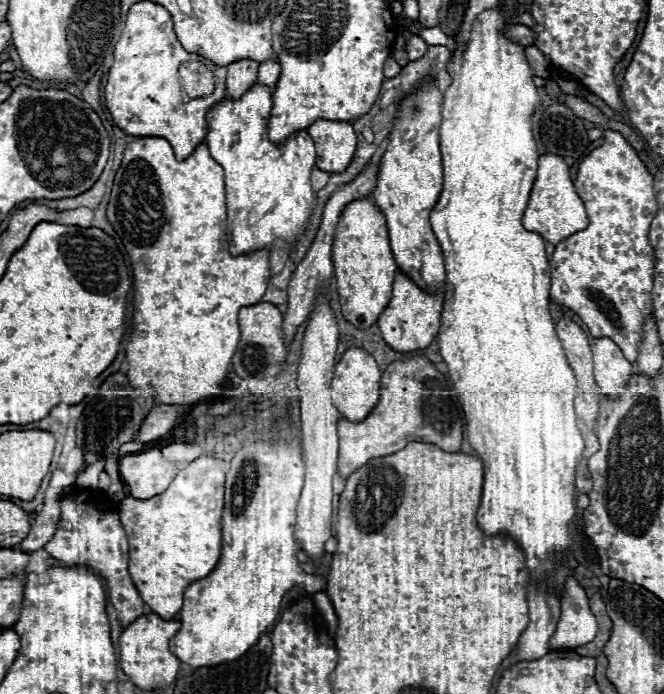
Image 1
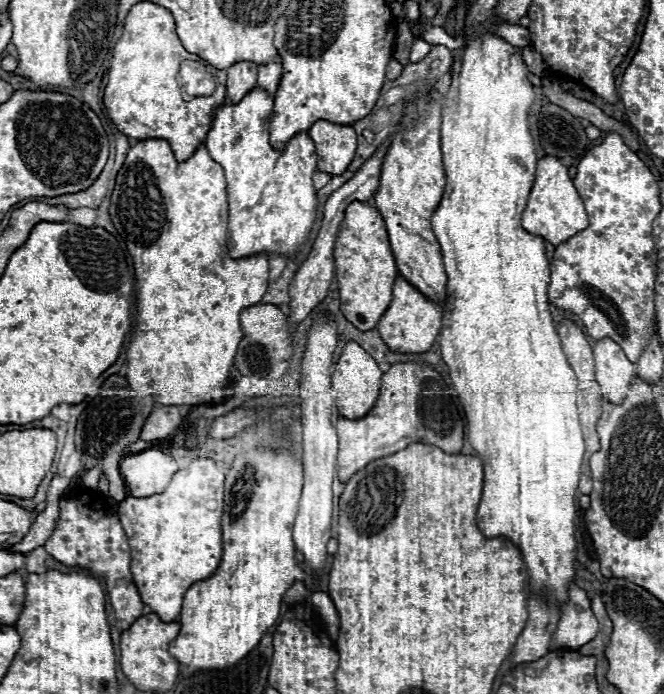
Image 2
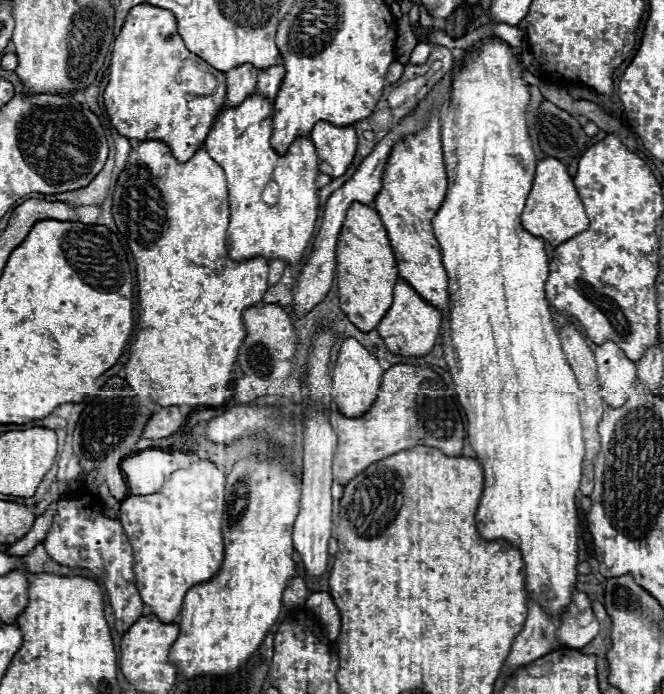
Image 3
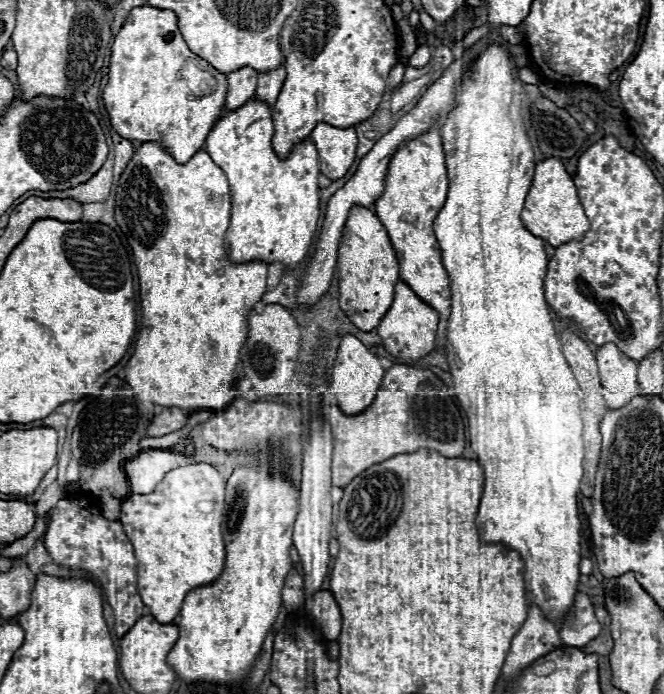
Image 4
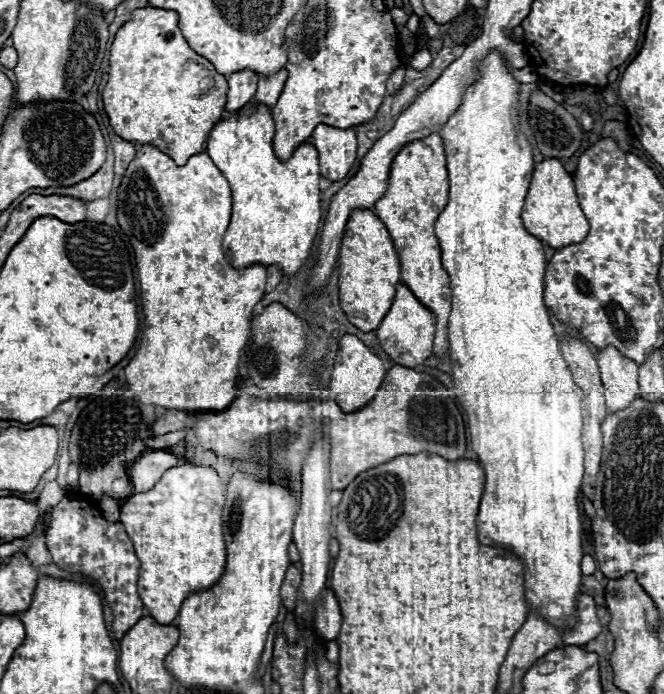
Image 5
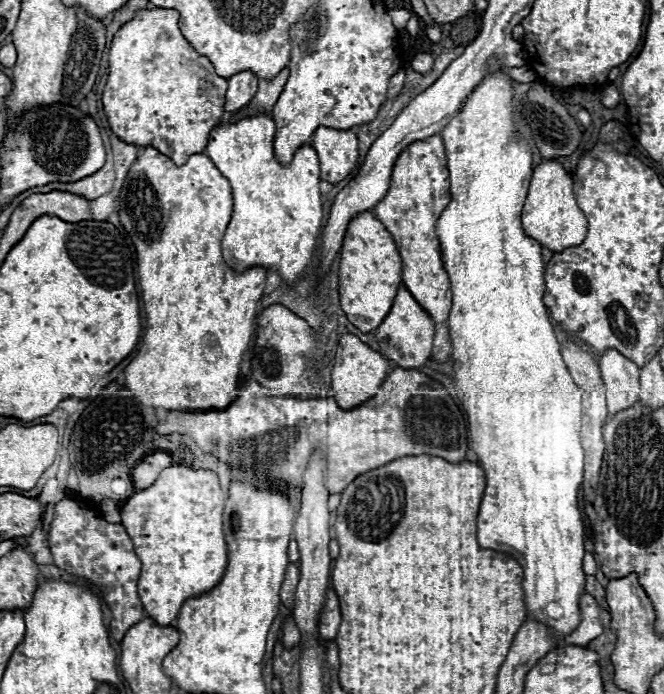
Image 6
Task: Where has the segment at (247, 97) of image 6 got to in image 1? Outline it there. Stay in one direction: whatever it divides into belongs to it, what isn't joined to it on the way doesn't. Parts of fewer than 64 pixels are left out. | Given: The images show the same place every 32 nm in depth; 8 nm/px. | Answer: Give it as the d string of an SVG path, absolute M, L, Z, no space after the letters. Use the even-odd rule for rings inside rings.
M236 60L228 66L226 76L226 92L230 98L240 98L258 76L258 62L256 60Z

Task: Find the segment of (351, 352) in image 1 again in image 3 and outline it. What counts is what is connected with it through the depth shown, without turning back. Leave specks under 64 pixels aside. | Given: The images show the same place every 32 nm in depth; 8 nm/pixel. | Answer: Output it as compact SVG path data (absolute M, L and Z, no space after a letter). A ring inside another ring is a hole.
M346 338L342 344L342 350L338 354L334 372L332 372L332 398L338 406L338 410L348 418L358 418L370 410L370 406L376 400L376 394L380 390L384 370L380 368L378 360L368 354L368 350L354 338Z

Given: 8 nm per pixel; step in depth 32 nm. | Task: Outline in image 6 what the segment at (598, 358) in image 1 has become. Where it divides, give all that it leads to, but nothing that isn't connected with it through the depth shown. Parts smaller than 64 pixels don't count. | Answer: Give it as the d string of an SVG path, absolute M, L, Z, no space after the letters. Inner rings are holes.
M614 348L602 352L598 364L606 390L608 414L616 414L620 410L630 408L638 400L640 368Z

